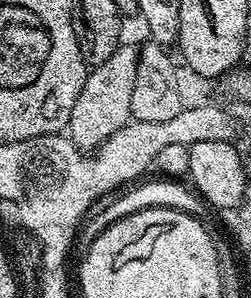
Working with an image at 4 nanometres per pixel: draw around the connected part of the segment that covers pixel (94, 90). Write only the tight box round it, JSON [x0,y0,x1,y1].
[66,43,138,151]

